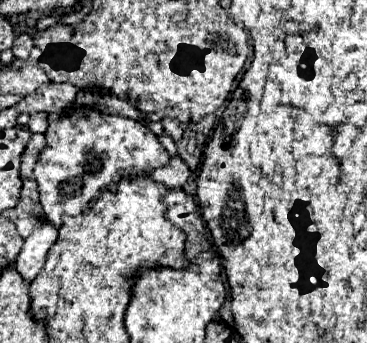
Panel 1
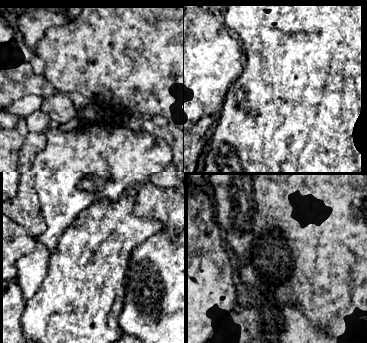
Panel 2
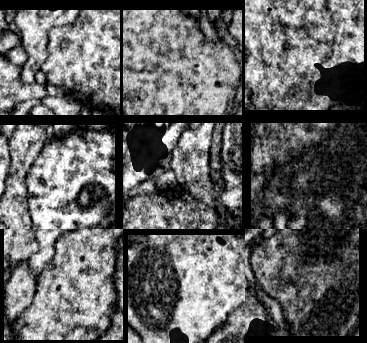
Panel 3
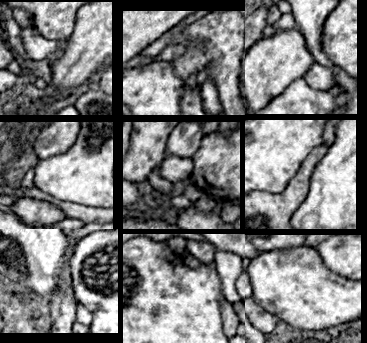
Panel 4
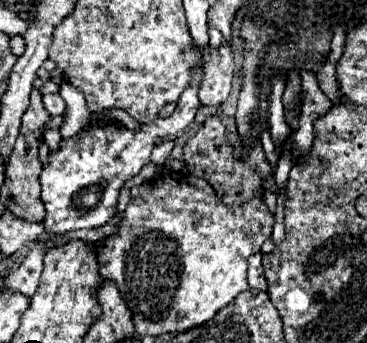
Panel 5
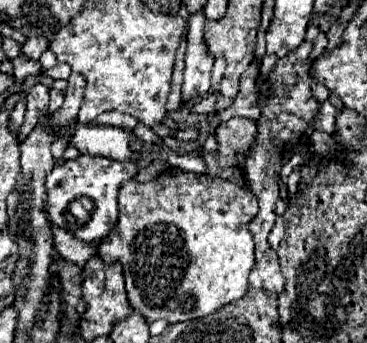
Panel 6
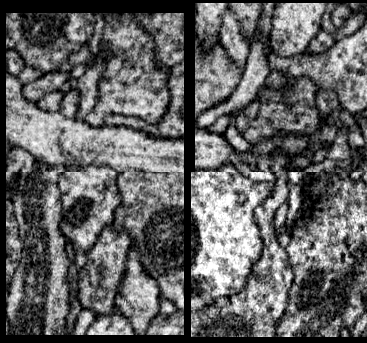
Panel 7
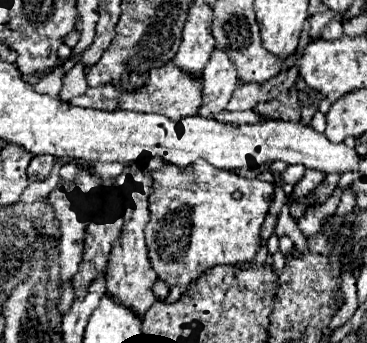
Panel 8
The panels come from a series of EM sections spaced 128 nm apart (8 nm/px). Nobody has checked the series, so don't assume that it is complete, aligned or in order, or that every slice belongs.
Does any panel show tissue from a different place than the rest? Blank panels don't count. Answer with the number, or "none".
4

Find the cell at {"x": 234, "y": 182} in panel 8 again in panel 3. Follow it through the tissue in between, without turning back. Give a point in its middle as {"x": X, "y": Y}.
{"x": 175, "y": 288}

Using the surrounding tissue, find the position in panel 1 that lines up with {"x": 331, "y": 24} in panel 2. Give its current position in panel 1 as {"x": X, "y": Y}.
{"x": 337, "y": 19}

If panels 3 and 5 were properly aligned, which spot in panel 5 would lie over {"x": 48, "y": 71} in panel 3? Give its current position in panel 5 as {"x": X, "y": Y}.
{"x": 51, "y": 61}

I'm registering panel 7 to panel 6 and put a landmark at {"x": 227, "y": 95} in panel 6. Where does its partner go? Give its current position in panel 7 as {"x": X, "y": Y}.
{"x": 238, "y": 98}

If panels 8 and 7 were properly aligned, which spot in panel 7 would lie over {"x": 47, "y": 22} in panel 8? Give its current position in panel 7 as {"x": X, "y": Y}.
{"x": 53, "y": 34}

